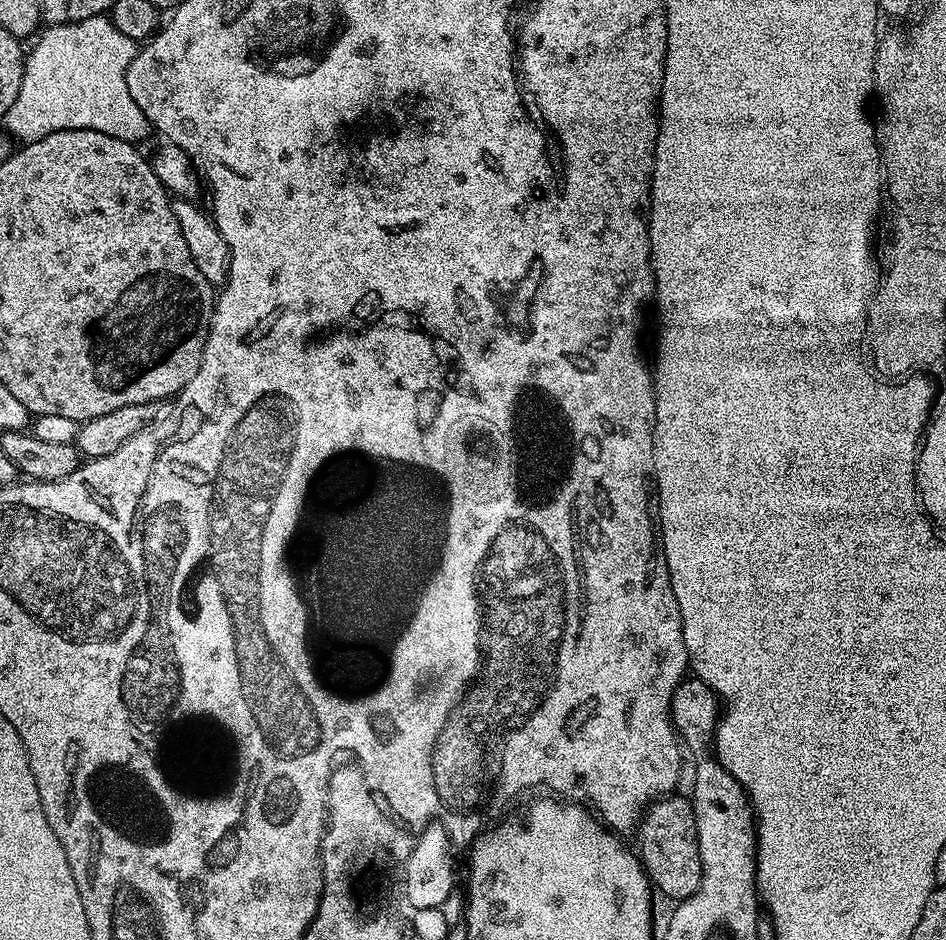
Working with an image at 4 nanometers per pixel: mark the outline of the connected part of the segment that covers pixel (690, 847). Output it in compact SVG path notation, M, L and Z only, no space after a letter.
M668 794L648 805L638 825L642 863L651 883L672 899L679 902L690 898L702 882L702 858L698 850L696 819L692 817L692 805L680 794Z

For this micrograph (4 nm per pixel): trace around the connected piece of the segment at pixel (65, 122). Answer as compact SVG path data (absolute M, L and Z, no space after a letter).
M107 15L53 24L45 27L39 36L40 41L33 46L32 52L30 48L27 53L18 98L14 98L14 106L10 106L2 118L2 124L8 127L9 137L17 136L20 142L27 142L46 138L46 134L54 134L58 130L98 130L102 134L122 138L122 142L139 145L140 140L153 135L152 124L142 114L138 102L130 98L130 90L126 86L128 67L138 51L137 41L122 34Z

